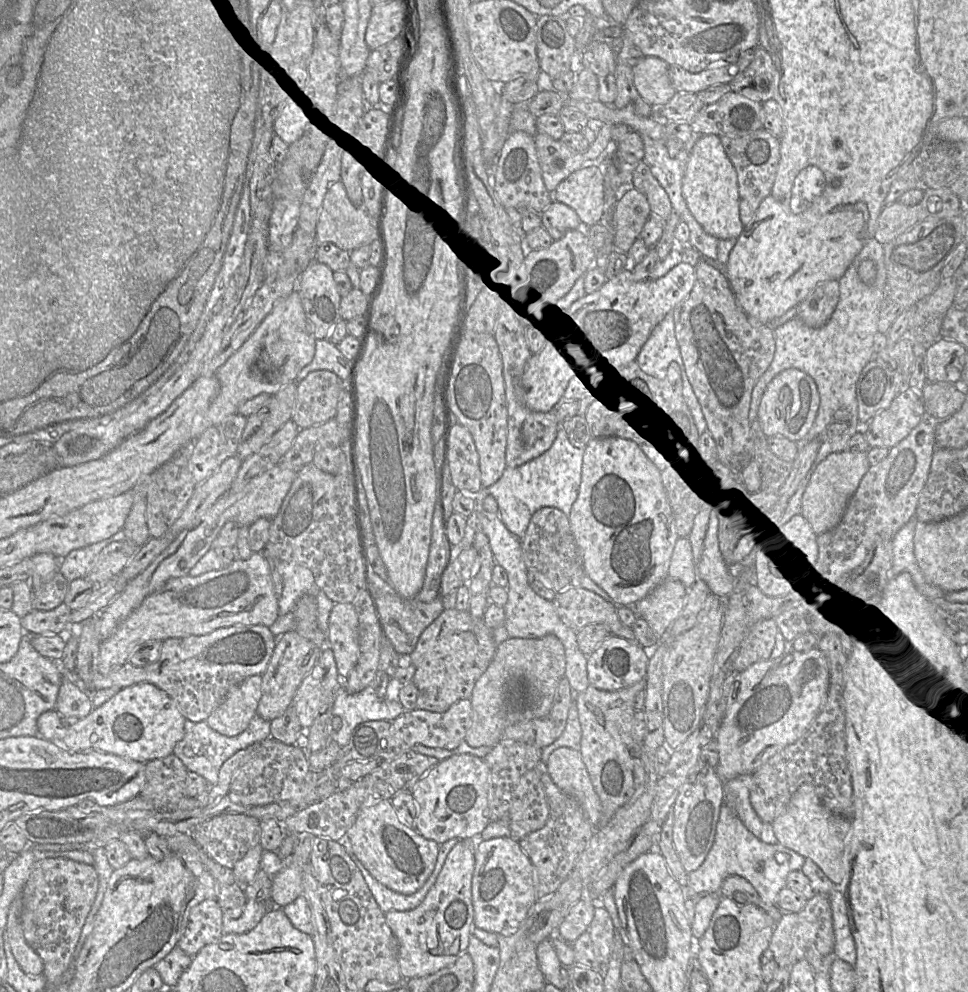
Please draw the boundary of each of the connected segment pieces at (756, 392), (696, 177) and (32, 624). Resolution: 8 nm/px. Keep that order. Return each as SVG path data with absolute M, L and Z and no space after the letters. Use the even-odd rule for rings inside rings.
M870 238L854 262L839 279L839 301L826 324L819 328L812 328L796 317L773 330L776 343L775 354L771 364L753 388L749 421L758 419L759 404L770 381L783 370L796 368L813 378L820 395L820 406L814 424L808 434L796 442L797 447L800 451L812 440L823 438L812 467L799 484L794 495L789 499L785 510L778 519L778 523L783 523L794 515L802 513L802 497L817 465L829 454L846 450L848 441L855 433L860 432L864 435L864 425L858 419L856 383L862 369L874 357L874 338L877 333L880 333L878 324L886 279L884 246L875 238ZM865 259L873 260L876 264L877 274L872 285L863 283L857 274L857 264ZM838 409L845 409L850 412L851 419L848 422L848 428L839 437L826 437L827 428L834 421L833 415Z
M703 135L688 152L682 194L690 212L708 234L722 240L737 239L743 232L744 225L739 214L737 173L718 135Z
M62 602L50 611L32 610L21 619L22 628L29 635L61 634L69 627L71 610Z

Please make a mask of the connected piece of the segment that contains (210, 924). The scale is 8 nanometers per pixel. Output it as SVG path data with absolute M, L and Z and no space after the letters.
M206 899L193 907L187 926L177 943L187 955L195 956L204 946L221 938L223 912L216 899Z

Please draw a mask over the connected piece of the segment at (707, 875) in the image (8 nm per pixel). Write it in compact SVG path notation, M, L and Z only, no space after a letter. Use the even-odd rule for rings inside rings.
M724 801L720 809L713 845L702 865L689 873L688 885L685 889L692 896L719 892L728 876L740 875L753 885L765 903L777 905L779 891L787 887L788 874L791 871L801 870L805 860L806 858L801 854L780 843L769 844L758 839Z

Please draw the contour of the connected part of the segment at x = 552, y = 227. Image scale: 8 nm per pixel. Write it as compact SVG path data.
M552 201L540 214L541 226L548 232L553 241L561 239L568 231L582 226L576 212L567 205Z

